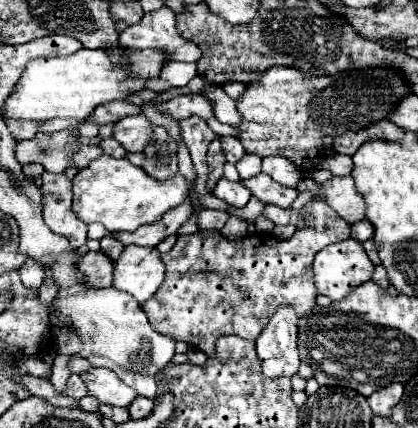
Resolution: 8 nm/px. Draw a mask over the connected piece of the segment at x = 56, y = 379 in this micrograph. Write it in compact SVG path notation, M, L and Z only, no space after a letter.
M55 354L55 360L53 360L53 376L51 376L51 382L63 390L63 386L67 384L69 376L71 376L71 370L69 370L69 356L63 356L63 354Z

